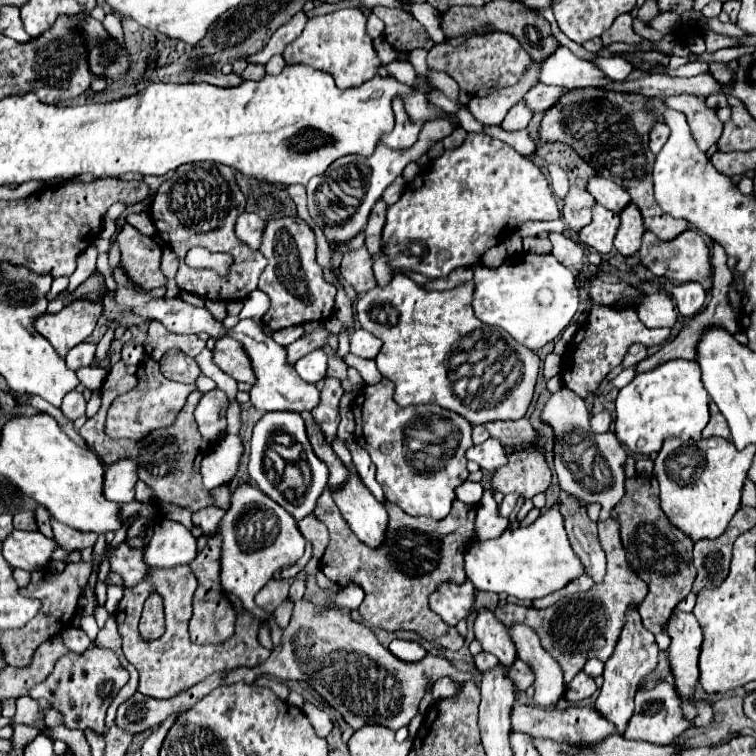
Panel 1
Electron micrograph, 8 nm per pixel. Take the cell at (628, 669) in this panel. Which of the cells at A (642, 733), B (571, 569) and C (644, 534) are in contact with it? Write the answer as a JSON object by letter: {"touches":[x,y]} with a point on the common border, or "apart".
{"A":{"touches":[633,711]},"B":"apart","C":{"touches":[643,623]}}

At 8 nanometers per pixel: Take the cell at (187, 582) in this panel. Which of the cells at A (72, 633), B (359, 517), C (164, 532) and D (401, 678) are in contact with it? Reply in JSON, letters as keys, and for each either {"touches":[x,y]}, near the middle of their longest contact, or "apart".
{"A":"apart","B":"apart","C":{"touches":[169,567]},"D":{"touches":[202,680]}}

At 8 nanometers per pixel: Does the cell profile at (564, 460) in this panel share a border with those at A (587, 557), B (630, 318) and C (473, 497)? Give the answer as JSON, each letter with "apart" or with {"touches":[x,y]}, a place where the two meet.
{"A":{"touches":[573,496]},"B":{"touches":[573,392]},"C":"apart"}

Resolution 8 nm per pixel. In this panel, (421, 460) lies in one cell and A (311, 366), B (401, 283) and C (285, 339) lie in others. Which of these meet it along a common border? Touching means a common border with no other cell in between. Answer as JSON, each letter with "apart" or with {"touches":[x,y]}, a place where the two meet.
{"A":"apart","B":{"touches":[424,403]},"C":"apart"}

